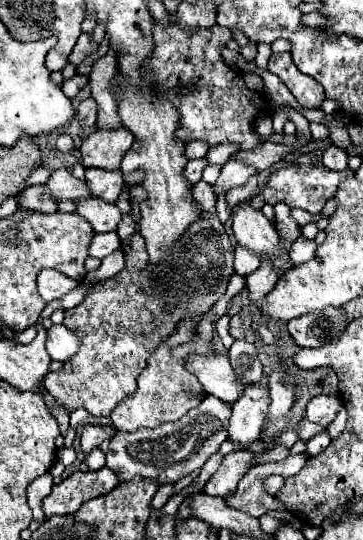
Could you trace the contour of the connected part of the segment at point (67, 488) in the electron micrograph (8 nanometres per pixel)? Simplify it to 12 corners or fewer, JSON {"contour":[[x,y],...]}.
{"contour":[[111,468],[75,472],[43,498],[45,516],[73,514],[119,484]]}

